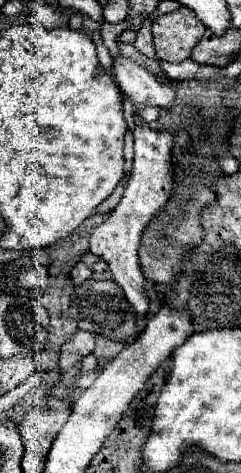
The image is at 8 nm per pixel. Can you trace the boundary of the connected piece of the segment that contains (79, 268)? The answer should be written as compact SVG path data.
M79 261L79 263L73 265L73 269L71 269L69 275L71 275L71 279L73 279L75 283L79 283L79 281L85 281L85 279L91 279L91 277L93 277L93 269L87 267L83 261Z

